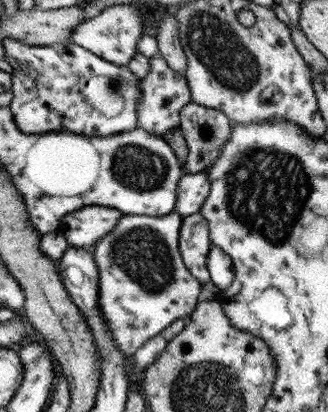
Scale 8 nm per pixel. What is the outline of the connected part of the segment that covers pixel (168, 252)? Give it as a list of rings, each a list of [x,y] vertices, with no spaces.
[[[177,212],[156,217],[123,214],[117,226],[101,236],[93,246],[92,254],[99,271],[99,296],[97,305],[109,325],[111,339],[125,356],[135,354],[150,338],[157,336],[167,326],[196,310],[201,284],[184,265],[178,249],[181,216]]]

